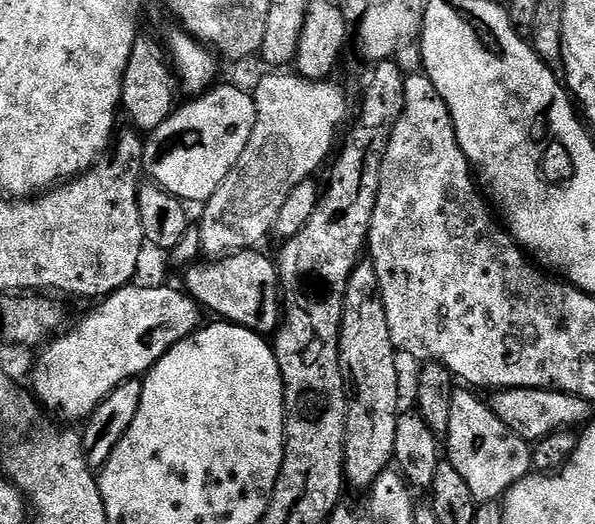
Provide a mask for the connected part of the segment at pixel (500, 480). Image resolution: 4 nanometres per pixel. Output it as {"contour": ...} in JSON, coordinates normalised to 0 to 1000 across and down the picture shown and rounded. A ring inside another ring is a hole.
{"contour":[[[763,748],[758,777],[758,807],[751,840],[753,885],[778,906],[785,929],[792,929],[797,958],[832,956],[847,950],[857,929],[891,908],[896,895],[896,866],[891,844],[881,842],[852,807],[840,803],[800,748]]]}

